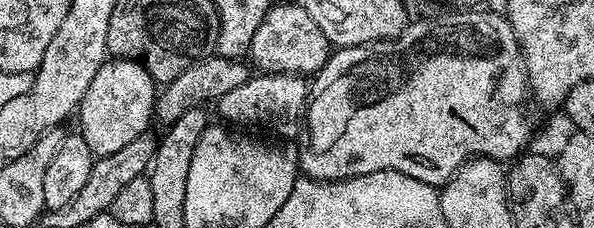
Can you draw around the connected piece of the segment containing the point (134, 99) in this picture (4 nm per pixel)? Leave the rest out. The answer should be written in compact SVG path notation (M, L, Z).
M124 58L108 59L95 74L77 111L77 119L81 122L79 134L94 157L113 154L144 135L149 120L152 121L156 99L157 84L140 62Z

